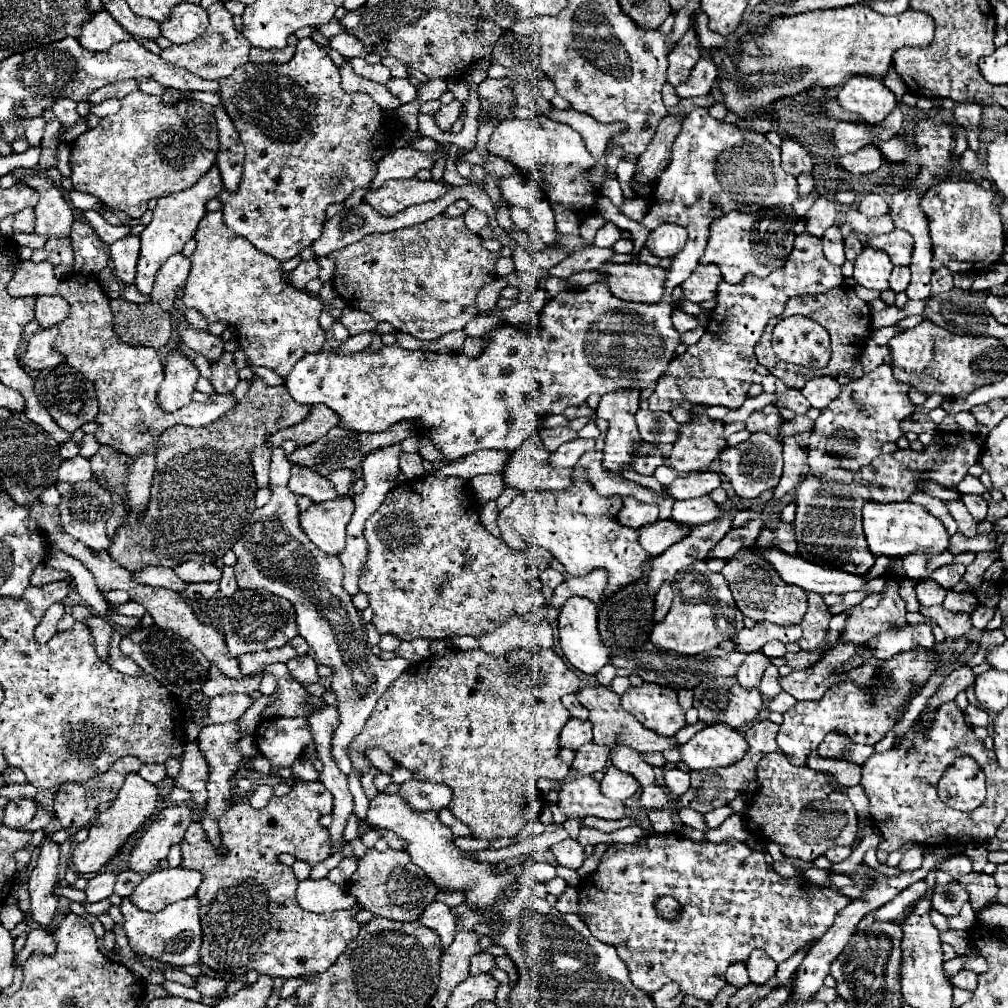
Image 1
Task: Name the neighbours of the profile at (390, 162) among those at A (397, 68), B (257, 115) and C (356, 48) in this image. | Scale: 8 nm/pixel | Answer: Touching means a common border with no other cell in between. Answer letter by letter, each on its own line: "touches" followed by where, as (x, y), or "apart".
A: apart
B: touches (375, 173)
C: apart

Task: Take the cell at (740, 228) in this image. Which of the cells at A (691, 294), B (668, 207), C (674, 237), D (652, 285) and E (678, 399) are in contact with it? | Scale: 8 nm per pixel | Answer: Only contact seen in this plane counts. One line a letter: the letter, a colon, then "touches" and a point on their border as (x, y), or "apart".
A: touches (716, 265)
B: touches (719, 217)
C: apart
D: apart
E: touches (769, 273)

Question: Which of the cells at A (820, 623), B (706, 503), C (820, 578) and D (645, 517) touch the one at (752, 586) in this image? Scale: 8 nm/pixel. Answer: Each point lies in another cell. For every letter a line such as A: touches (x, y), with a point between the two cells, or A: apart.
A: touches (806, 608)
B: apart
C: touches (778, 573)
D: apart

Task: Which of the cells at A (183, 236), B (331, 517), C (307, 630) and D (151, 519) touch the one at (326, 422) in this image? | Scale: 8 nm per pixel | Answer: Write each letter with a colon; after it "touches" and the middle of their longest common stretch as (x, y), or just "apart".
A: apart
B: apart
C: touches (272, 442)
D: touches (295, 423)

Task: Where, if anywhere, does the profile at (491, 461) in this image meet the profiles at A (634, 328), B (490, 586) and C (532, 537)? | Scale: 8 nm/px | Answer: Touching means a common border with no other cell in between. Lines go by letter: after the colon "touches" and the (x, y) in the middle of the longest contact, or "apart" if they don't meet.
A: touches (477, 451)
B: touches (447, 477)
C: apart

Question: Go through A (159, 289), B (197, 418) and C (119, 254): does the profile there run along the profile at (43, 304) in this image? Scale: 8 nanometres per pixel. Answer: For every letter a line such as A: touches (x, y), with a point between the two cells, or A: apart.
A: apart
B: touches (61, 298)
C: apart

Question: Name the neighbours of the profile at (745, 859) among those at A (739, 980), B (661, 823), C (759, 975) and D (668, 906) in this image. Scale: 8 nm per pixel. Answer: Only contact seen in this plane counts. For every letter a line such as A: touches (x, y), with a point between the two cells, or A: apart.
A: touches (728, 968)
B: touches (664, 832)
C: touches (765, 952)
D: touches (663, 915)

